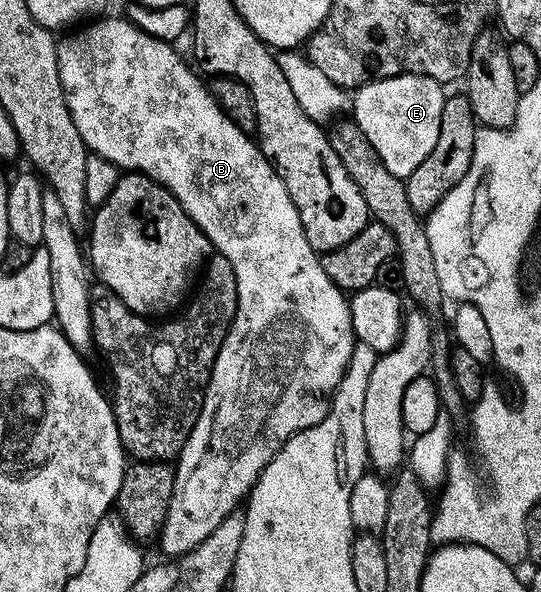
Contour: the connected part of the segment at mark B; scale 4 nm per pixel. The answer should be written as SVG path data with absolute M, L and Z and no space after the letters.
M96 19L96 24L75 32L72 36L60 39L57 44L57 66L61 86L65 94L65 102L69 106L69 114L73 114L73 126L77 126L77 134L85 142L88 153L109 158L119 169L128 172L143 172L150 180L156 180L164 184L168 190L175 195L177 202L193 218L193 222L207 236L212 249L218 255L229 258L229 266L233 266L233 274L237 278L237 314L235 321L231 323L231 329L227 332L225 342L215 359L215 365L211 371L211 377L207 383L207 389L203 395L203 409L197 418L197 426L187 436L187 441L182 450L179 451L177 463L174 465L175 485L173 486L173 498L169 498L169 510L165 514L163 530L157 537L157 544L163 547L164 557L178 558L187 552L192 552L225 518L230 512L236 511L251 495L257 478L273 462L273 458L289 442L289 438L298 432L304 432L309 426L317 426L325 418L329 407L329 397L334 393L335 388L341 382L345 370L349 366L349 358L353 354L355 345L355 331L351 321L351 305L343 289L338 288L333 281L325 274L321 263L320 253L310 248L309 240L305 230L302 228L301 218L297 214L297 206L293 206L293 198L289 198L289 190L285 190L285 182L275 172L274 166L265 158L258 143L251 140L227 117L227 112L222 103L215 99L210 87L195 77L196 69L190 63L186 64L172 45L166 40L158 40L133 26L130 20Z

